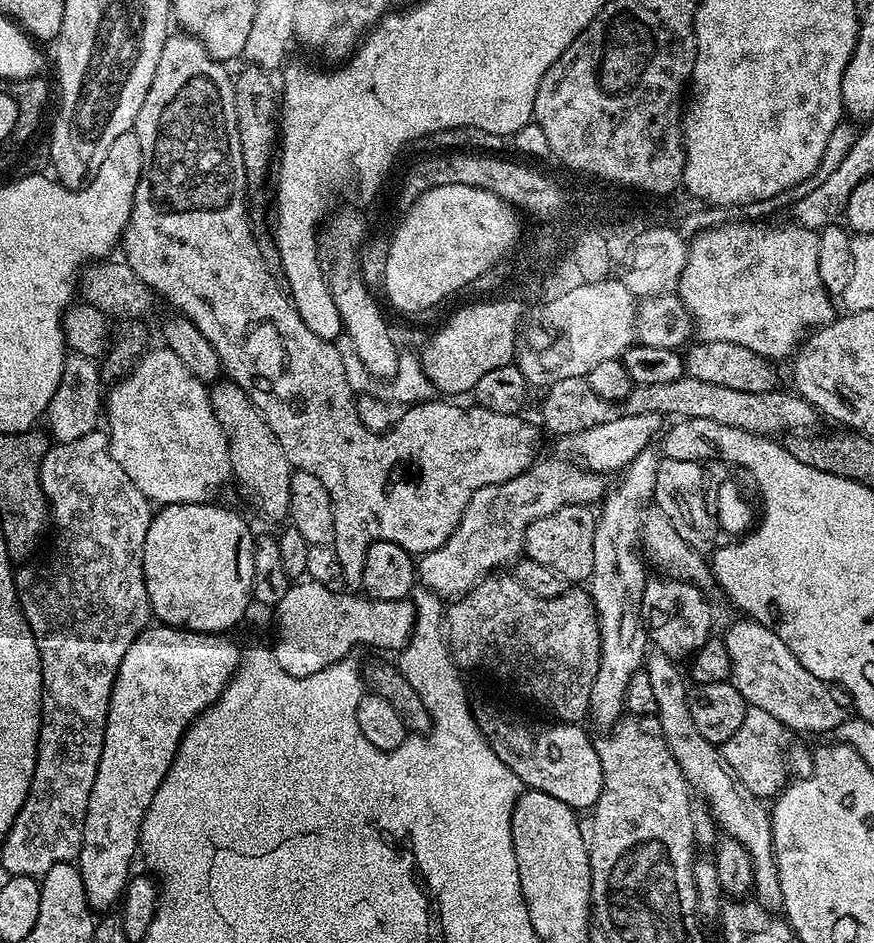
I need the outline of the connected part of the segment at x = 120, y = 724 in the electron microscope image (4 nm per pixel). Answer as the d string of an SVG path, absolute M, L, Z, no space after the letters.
M149 626L133 642L130 650L126 650L126 658L122 658L122 666L112 687L102 742L102 758L98 762L94 790L90 790L90 802L84 823L84 841L78 857L80 877L93 913L111 913L121 903L124 887L133 871L132 859L135 856L137 859L138 856L140 827L144 815L150 802L154 802L154 794L162 778L174 762L188 725L217 700L228 687L228 681L232 679L236 669L240 667L242 648L230 637L228 634L189 632L186 628Z

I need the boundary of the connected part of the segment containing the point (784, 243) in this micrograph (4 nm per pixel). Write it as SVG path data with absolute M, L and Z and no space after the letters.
M736 218L731 222L718 225L716 228L706 229L703 232L695 233L691 237L688 246L688 257L686 266L680 275L678 285L678 295L685 304L686 310L692 316L694 332L701 341L713 340L714 342L732 342L739 346L746 346L748 350L756 352L760 356L775 358L774 356L793 355L794 349L801 343L802 337L809 330L823 328L824 325L832 323L834 311L832 312L833 297L828 295L828 291L822 286L822 278L818 278L818 242L819 235L809 228L801 227L796 222L789 222L785 228L767 228L764 222L745 222Z

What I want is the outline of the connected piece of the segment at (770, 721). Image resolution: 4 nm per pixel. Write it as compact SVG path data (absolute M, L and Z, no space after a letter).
M749 705L737 733L721 745L721 756L736 779L750 790L752 796L759 800L770 800L783 791L790 778L788 754L784 751L790 744L790 738L791 731L772 714Z

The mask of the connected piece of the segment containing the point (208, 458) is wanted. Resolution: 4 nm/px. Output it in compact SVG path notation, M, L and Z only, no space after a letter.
M163 346L145 351L136 361L131 372L111 385L106 392L106 431L112 456L130 474L130 482L142 490L142 494L157 505L194 504L208 502L227 480L233 479L232 459L228 453L228 439L214 418L209 389L182 362L178 354Z

